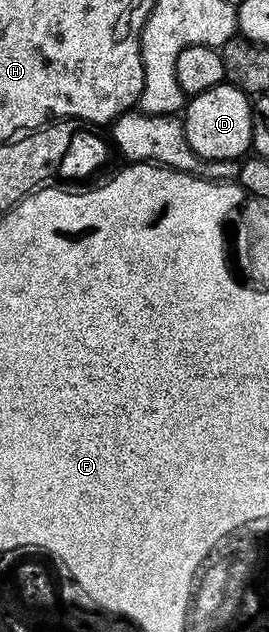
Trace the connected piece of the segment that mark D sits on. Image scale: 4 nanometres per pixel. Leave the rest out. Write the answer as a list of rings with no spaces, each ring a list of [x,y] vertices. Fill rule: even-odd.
[[[222,84],[207,88],[207,92],[192,95],[183,111],[185,135],[200,158],[211,160],[241,160],[250,153],[253,144],[253,108],[250,95],[239,88]]]

